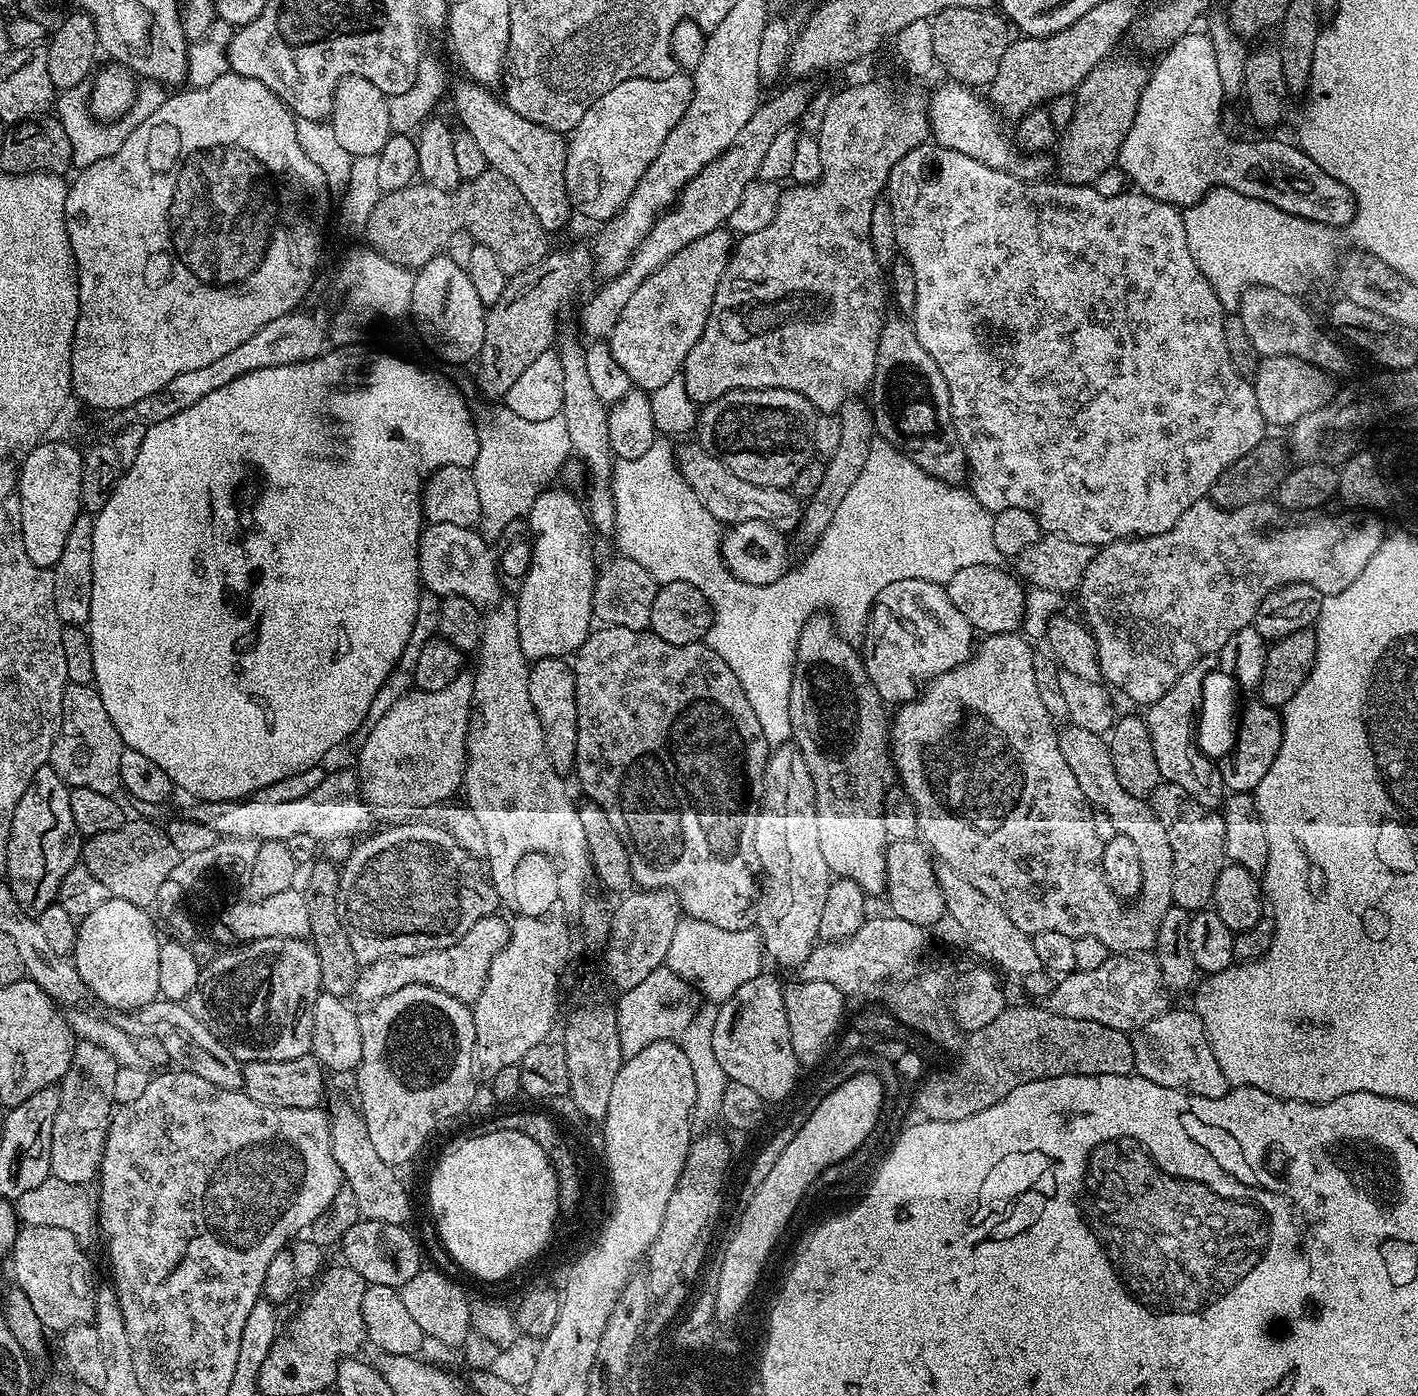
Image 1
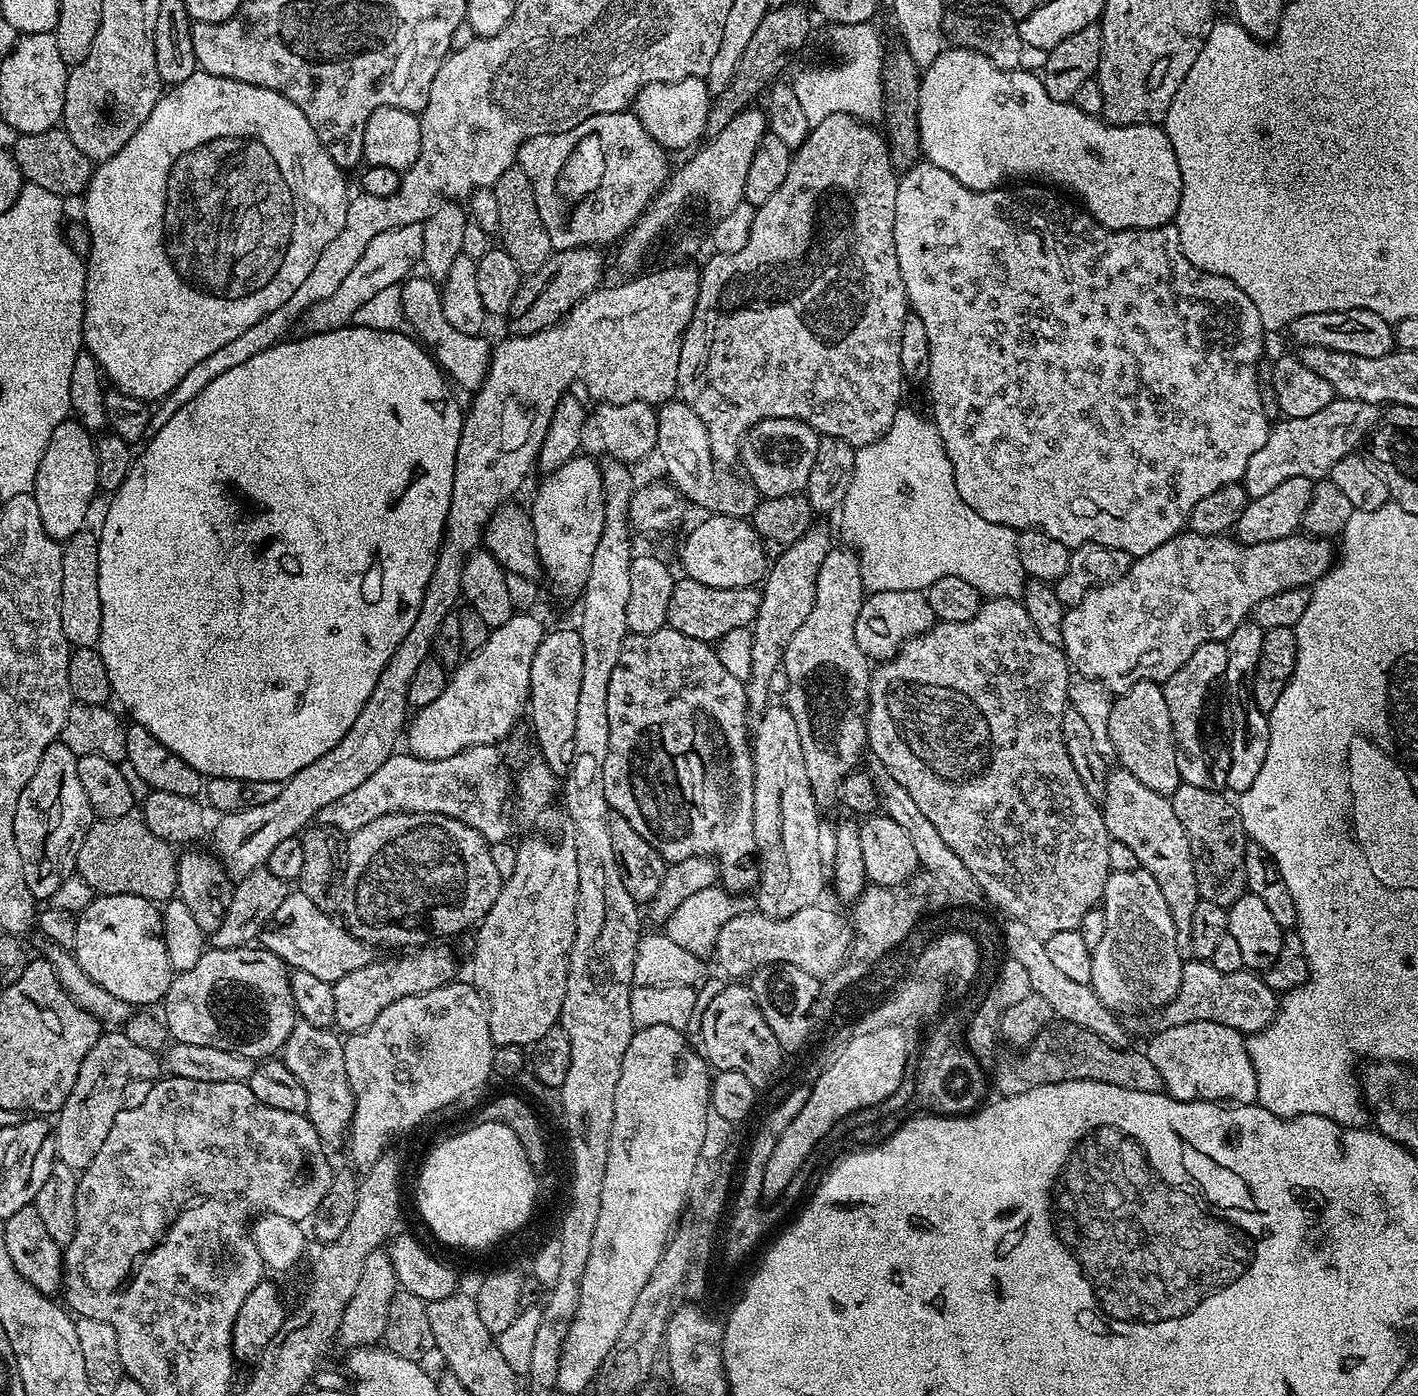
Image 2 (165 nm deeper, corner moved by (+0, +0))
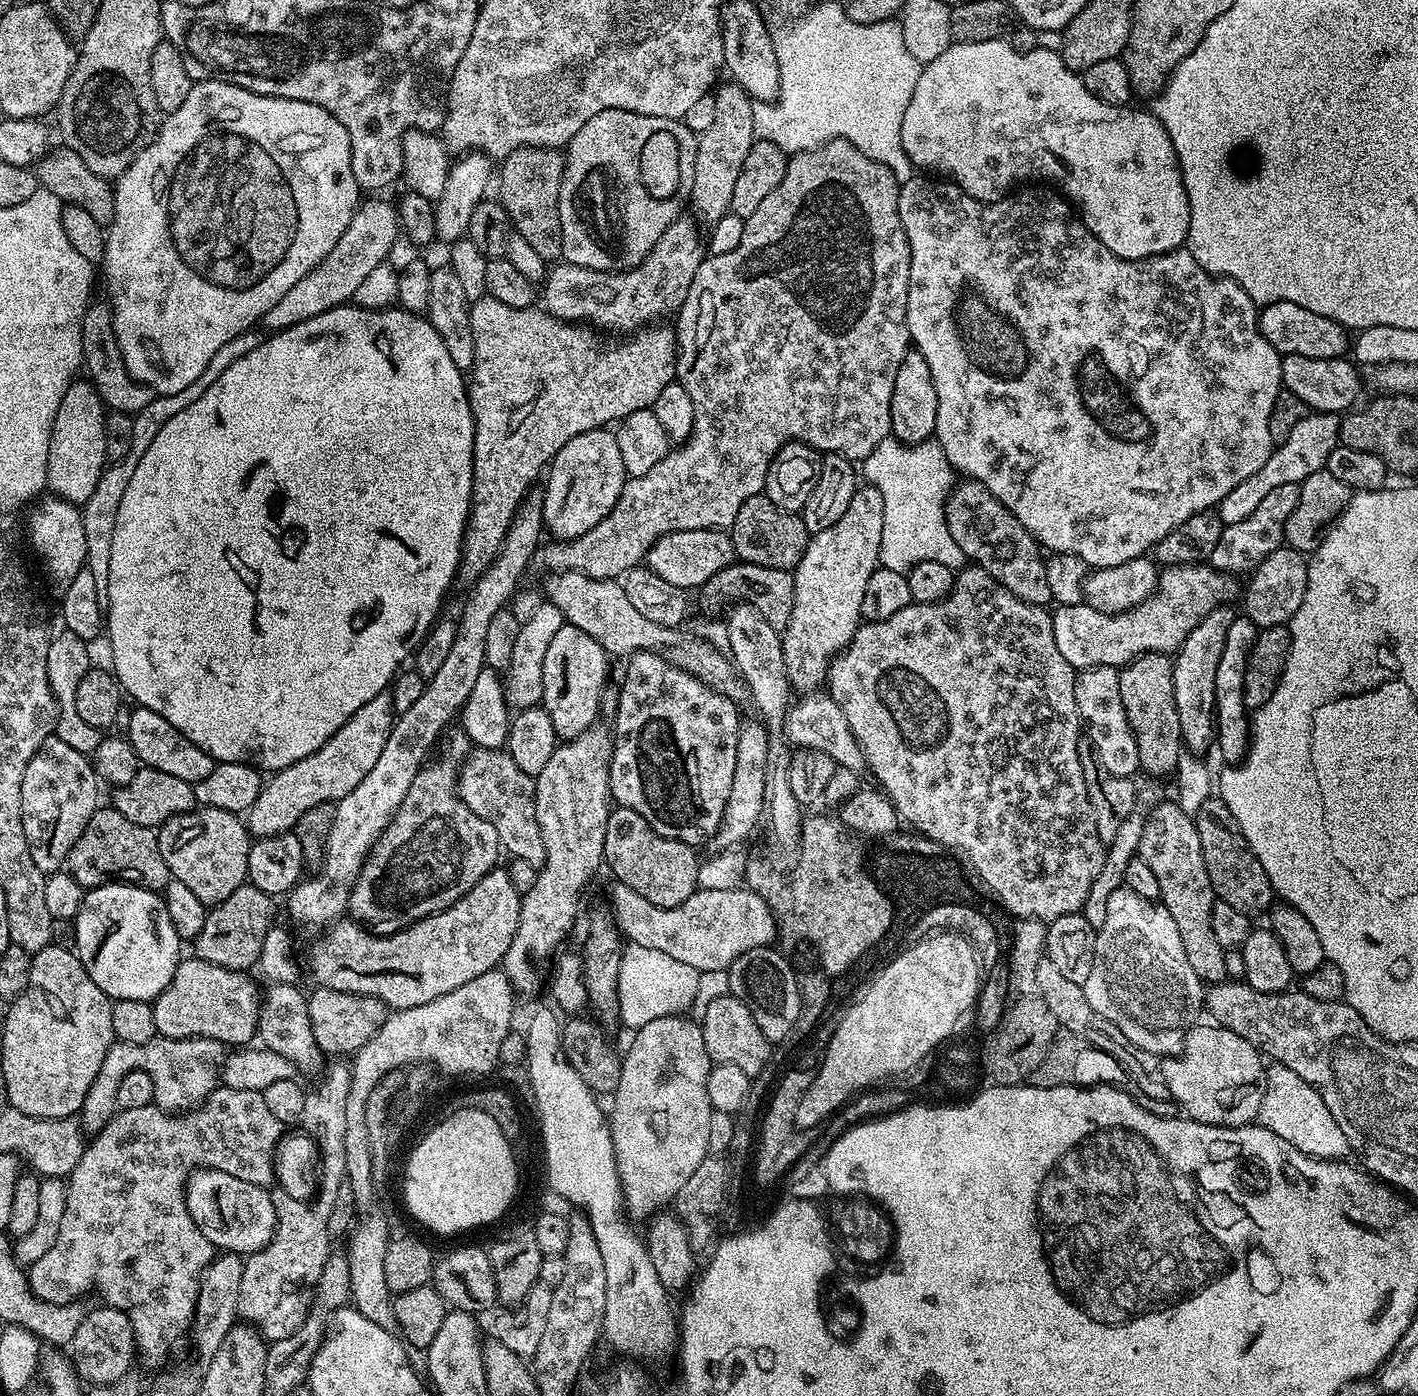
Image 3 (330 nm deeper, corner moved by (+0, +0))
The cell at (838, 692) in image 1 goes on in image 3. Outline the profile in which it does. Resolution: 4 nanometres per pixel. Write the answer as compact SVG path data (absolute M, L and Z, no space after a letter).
M857 487L854 498L850 498L850 506L846 506L846 514L842 514L834 526L815 533L809 539L802 558L796 563L792 578L794 610L790 610L790 622L782 633L782 650L789 685L795 691L797 688L797 693L819 689L825 683L832 658L848 647L862 623L862 594L866 594L866 582L870 582L870 574L874 574L880 562L883 513L882 494L877 488Z

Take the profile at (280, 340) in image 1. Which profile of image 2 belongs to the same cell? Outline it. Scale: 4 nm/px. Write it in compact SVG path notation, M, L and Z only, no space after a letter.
M411 224L398 226L394 230L382 230L382 234L374 234L370 246L366 246L366 251L362 253L362 258L358 258L354 270L346 274L342 286L338 286L338 290L334 290L330 298L309 308L302 317L303 323L308 323L312 332L329 332L335 328L351 325L355 311L360 306L366 305L374 294L378 294L388 286L399 285L413 275L412 267L415 264L417 267L421 263L423 233L424 229L420 224Z

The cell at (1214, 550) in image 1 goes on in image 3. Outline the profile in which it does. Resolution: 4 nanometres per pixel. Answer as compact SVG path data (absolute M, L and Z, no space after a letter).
M1193 562L1191 564L1169 564L1159 573L1156 581L1156 591L1140 604L1127 608L1124 612L1095 612L1089 604L1061 604L1051 613L1054 626L1054 642L1058 642L1058 650L1062 650L1062 658L1070 662L1074 669L1093 668L1094 666L1110 666L1121 669L1131 662L1135 656L1144 652L1175 653L1182 646L1186 634L1210 614L1210 610L1233 603L1232 599L1239 597L1242 584L1233 573L1219 572L1208 562Z

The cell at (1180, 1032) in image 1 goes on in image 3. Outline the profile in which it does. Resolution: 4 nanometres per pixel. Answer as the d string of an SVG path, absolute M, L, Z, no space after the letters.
M1211 1022L1197 1023L1188 1029L1180 1051L1175 1056L1161 1059L1160 1069L1169 1097L1187 1119L1203 1124L1221 1124L1227 1128L1241 1128L1259 1117L1262 1098L1266 1094L1266 1060L1255 1046L1246 1042L1246 1038L1234 1034L1234 1030L1226 1030Z

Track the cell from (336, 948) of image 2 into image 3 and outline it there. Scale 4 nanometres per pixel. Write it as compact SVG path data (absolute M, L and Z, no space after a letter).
M497 866L474 882L469 892L462 894L462 898L454 901L449 908L415 920L398 932L373 934L355 920L341 918L323 933L325 936L321 940L312 944L312 976L319 987L359 996L373 996L392 1010L434 1002L434 998L442 998L442 994L458 990L458 986L466 986L466 982L478 978L478 974L493 971L503 961L518 930L521 895L514 886L511 871L507 867Z

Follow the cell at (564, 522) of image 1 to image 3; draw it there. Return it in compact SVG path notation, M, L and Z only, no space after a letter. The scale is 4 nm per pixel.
M607 427L595 428L586 434L578 434L578 438L570 438L570 442L566 442L566 446L562 446L562 450L558 450L558 454L554 457L550 467L546 472L546 480L548 476L548 489L543 489L544 497L544 527L549 537L556 540L574 540L586 534L586 530L594 530L594 526L598 526L598 522L602 522L602 518L606 518L606 514L610 514L610 510L614 510L614 506L618 502L618 498L622 494L622 486L626 479L626 473L622 466L622 450L618 450L618 442L616 441L616 432L609 430Z

